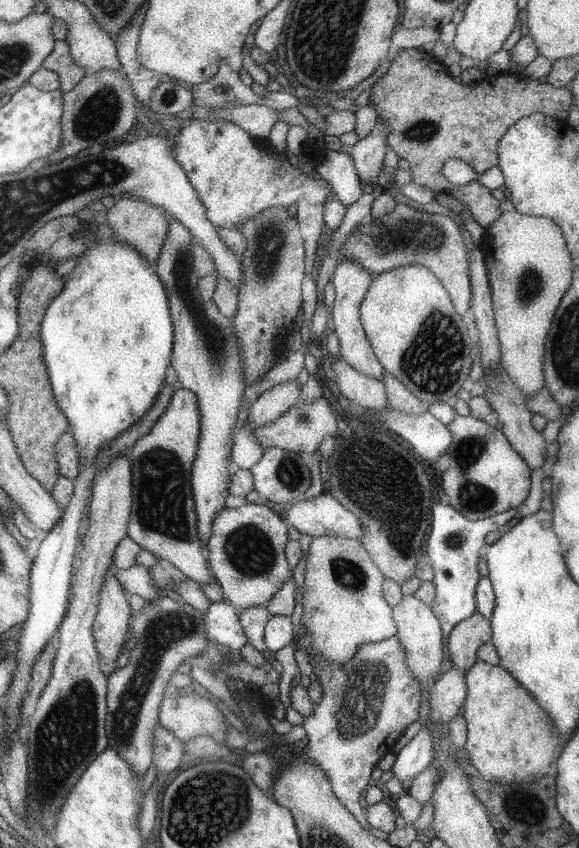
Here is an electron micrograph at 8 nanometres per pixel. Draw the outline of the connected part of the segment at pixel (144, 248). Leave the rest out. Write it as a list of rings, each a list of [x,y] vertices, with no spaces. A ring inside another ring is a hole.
[[[116,198],[115,204],[106,210],[107,232],[119,244],[127,244],[135,252],[139,252],[147,262],[155,262],[168,228],[166,213],[163,208],[147,204],[144,200]]]

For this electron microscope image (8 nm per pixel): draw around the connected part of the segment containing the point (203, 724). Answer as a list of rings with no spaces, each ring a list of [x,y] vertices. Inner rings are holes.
[[[189,688],[187,696],[164,695],[159,704],[158,723],[180,741],[209,736],[224,742],[229,725],[211,700],[201,698]]]

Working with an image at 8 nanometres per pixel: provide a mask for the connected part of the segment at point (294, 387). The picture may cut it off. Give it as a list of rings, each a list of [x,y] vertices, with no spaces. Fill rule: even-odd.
[[[297,379],[275,384],[262,392],[248,408],[249,428],[251,432],[259,426],[271,424],[277,420],[299,397]]]

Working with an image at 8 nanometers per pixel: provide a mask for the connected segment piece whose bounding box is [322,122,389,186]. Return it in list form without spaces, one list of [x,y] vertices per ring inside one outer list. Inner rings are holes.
[[[378,122],[371,134],[360,138],[351,146],[344,146],[336,136],[322,137],[325,149],[345,152],[351,156],[360,182],[368,186],[375,184],[375,180],[383,169],[383,156],[387,152],[385,138],[387,138],[387,122]]]

